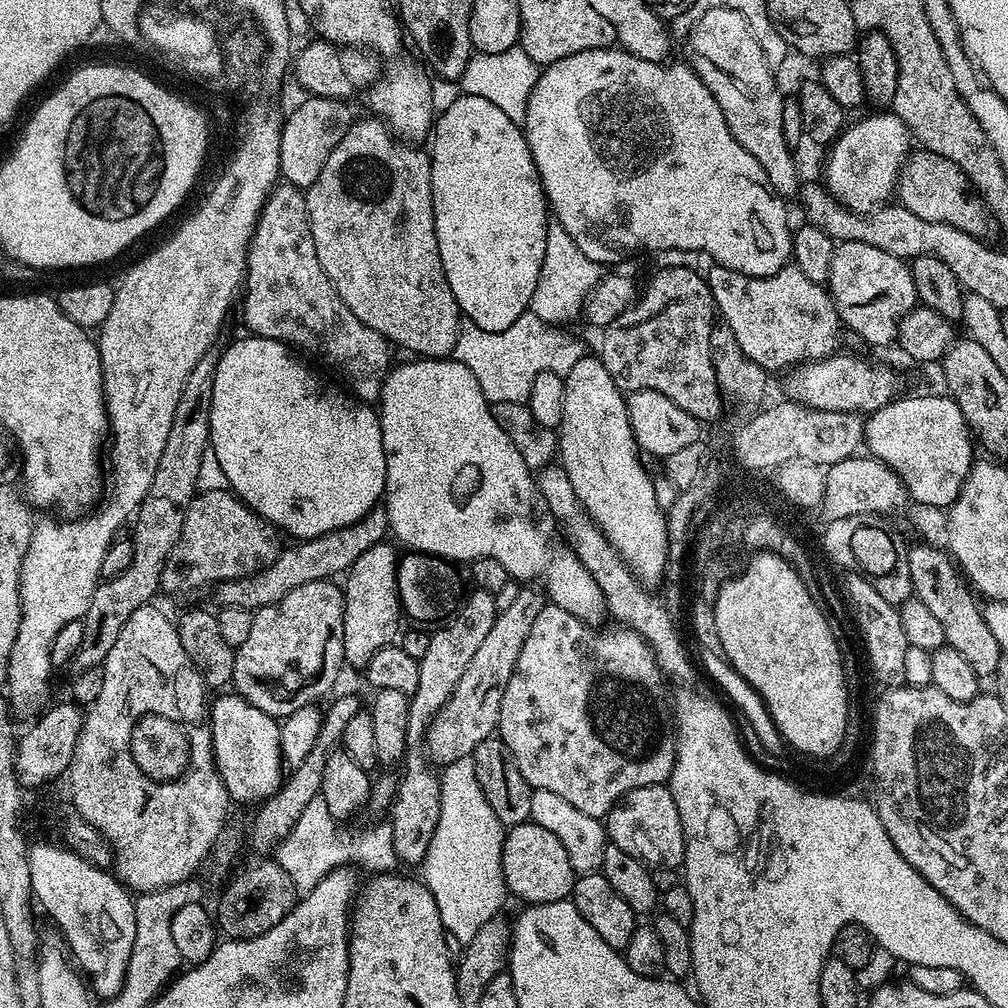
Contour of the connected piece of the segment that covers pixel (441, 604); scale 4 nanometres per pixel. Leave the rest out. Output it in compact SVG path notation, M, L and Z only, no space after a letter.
M405 551L397 559L396 577L400 606L405 617L412 619L416 626L440 626L452 619L466 599L466 587L460 581L460 572L455 563L428 552Z

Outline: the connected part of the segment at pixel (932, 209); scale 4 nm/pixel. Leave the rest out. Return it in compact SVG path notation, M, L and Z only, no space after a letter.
M916 150L909 155L900 169L898 200L903 208L910 210L910 214L918 214L918 218L926 218L926 222L949 224L983 242L991 241L991 236L998 232L995 216L976 195L966 174L962 174L950 158L942 158L942 154Z

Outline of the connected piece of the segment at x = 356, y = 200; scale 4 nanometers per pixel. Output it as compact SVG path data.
M379 118L367 119L357 119L350 126L350 130L346 130L346 134L342 138L342 142L338 142L334 154L330 154L330 158L326 158L326 166L322 166L322 174L318 174L318 178L314 178L314 182L306 190L310 234L314 234L314 250L318 250L318 262L322 262L322 270L326 270L326 274L330 278L334 290L338 290L342 302L346 302L346 306L350 306L350 314L354 314L354 318L366 322L366 326L370 326L370 330L378 330L378 334L382 334L397 349L400 347L412 352L408 354L415 354L420 358L451 357L459 336L462 313L450 290L450 282L446 282L446 270L442 270L442 258L438 254L438 238L434 230L434 202L432 201L432 157L425 149L424 152L420 149L423 147L397 138L385 121Z

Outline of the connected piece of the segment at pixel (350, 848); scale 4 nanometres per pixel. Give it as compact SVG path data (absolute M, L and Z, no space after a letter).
M315 796L310 798L306 810L302 810L302 818L294 822L286 838L276 845L274 859L282 866L282 870L286 870L286 874L290 874L290 882L294 882L297 893L309 892L335 868L351 864L372 864L373 873L386 874L395 869L392 867L397 867L391 823L376 824L372 832L366 833L365 836L350 836L340 832L340 828L341 825L330 814L324 799L321 796Z

